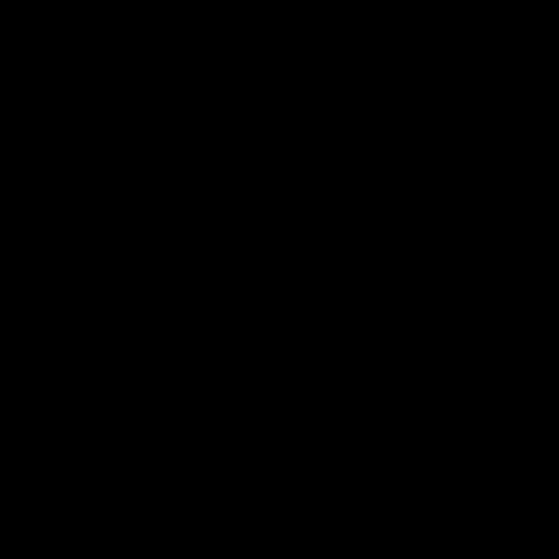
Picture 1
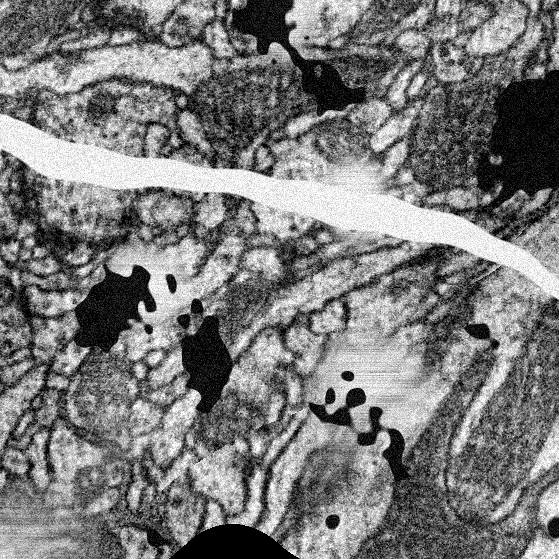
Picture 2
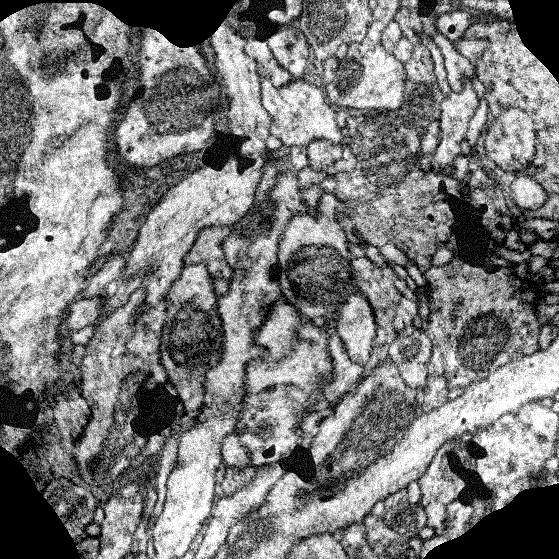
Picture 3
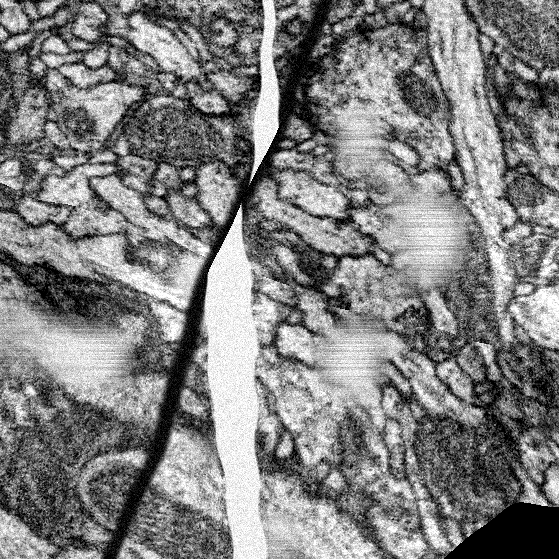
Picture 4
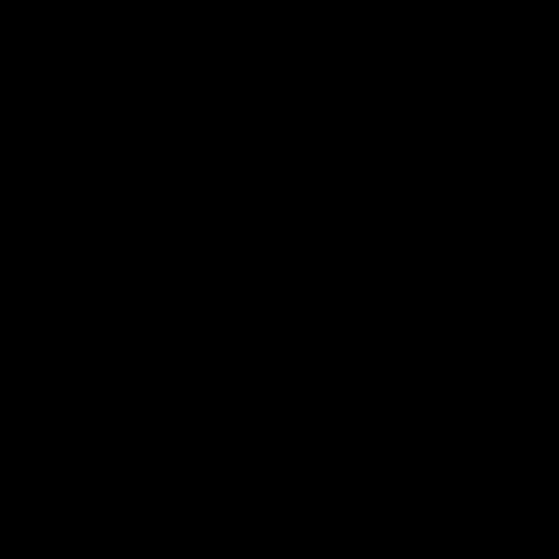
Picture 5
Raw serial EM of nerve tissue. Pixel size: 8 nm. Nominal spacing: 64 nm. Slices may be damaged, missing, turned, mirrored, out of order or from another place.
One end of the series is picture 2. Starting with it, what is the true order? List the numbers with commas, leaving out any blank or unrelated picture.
2, 4, 3

